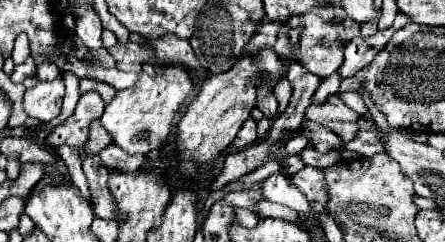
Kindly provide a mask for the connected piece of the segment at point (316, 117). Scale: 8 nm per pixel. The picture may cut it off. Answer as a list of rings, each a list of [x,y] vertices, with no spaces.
[[[336,93],[326,97],[326,101],[322,101],[322,103],[310,103],[306,107],[308,121],[314,121],[318,125],[332,129],[342,141],[350,141],[352,137],[356,137],[356,133],[358,133],[356,117],[358,117],[358,113],[352,111],[350,107],[346,107]]]

